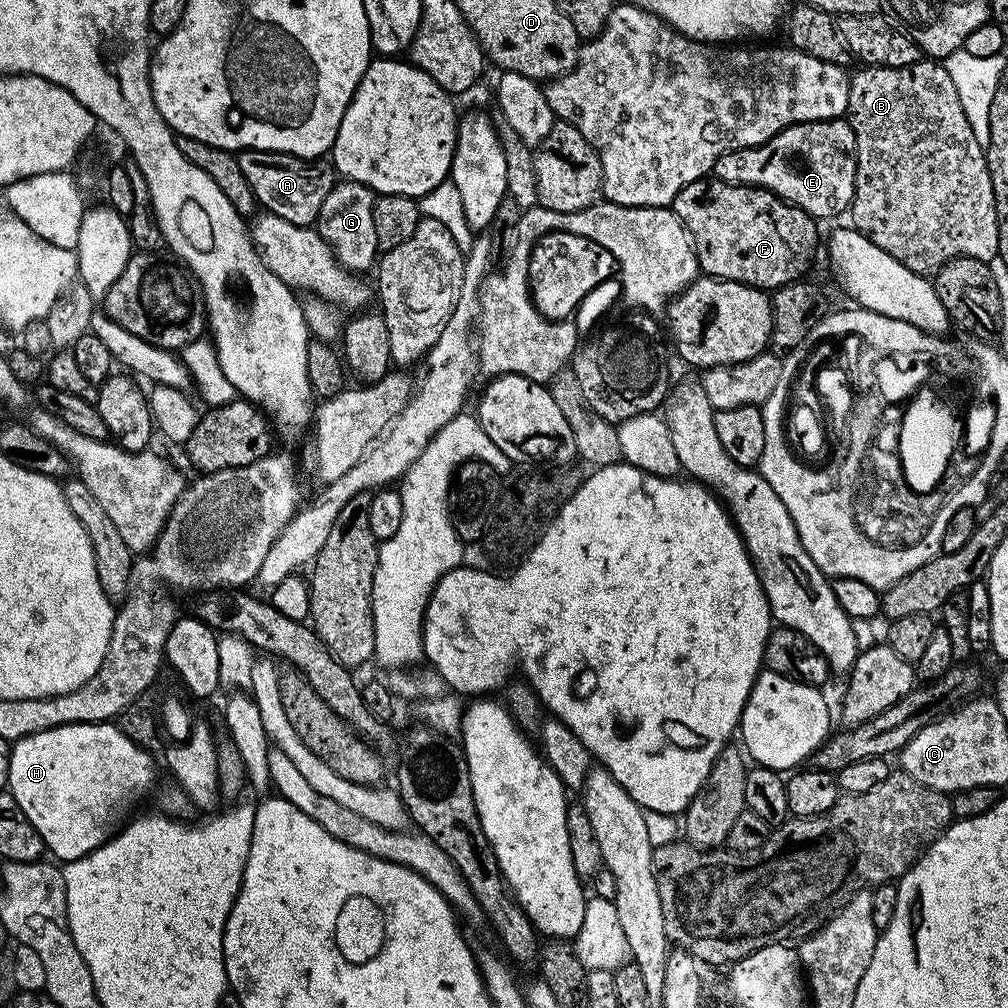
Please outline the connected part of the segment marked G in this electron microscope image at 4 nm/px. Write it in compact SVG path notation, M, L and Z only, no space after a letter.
M345 179L333 183L330 194L326 194L326 202L322 202L320 217L314 227L330 246L336 261L349 272L364 274L368 267L369 271L377 263L380 252L374 224L377 206L378 200L371 188Z

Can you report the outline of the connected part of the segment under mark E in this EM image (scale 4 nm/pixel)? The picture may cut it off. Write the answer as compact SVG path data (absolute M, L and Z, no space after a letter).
M847 119L811 120L783 128L756 148L733 148L716 159L715 179L765 188L814 218L847 213L856 185L856 139Z

